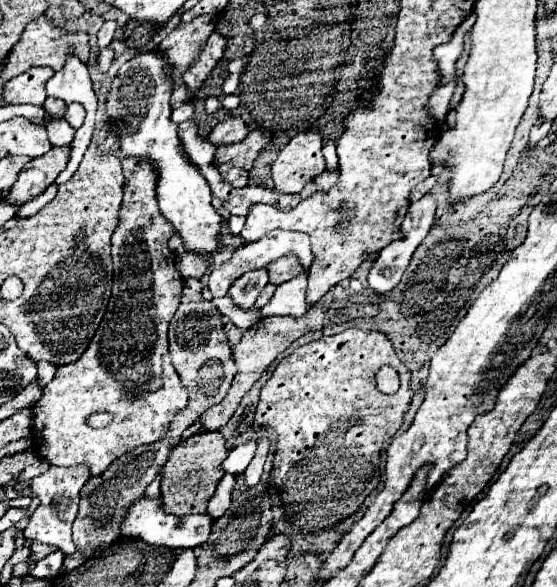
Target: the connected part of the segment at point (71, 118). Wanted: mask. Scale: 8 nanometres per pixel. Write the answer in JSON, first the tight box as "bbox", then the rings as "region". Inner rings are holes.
{"bbox":[64,104,86,130],"region":[[[72,104],[72,106],[66,108],[64,120],[66,120],[74,130],[78,130],[78,128],[84,124],[84,116],[86,116],[84,106],[76,106],[76,104]]]}

